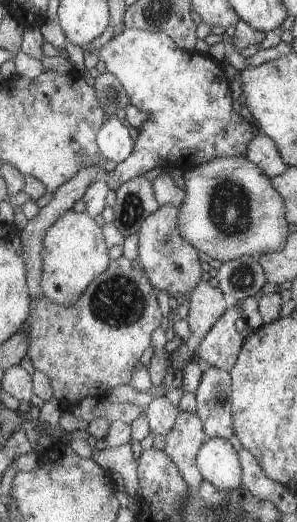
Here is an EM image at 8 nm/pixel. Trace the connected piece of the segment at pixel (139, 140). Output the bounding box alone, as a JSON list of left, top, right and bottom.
[95,28,260,190]

